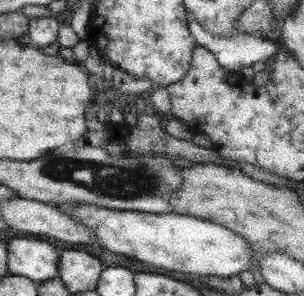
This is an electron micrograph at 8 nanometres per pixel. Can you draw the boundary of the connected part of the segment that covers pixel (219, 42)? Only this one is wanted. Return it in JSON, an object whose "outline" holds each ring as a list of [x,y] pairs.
{"outline":[[[190,16],[187,20],[187,29],[196,45],[209,49],[218,57],[219,65],[223,68],[239,71],[256,62],[265,63],[278,52],[274,44],[261,35],[242,33],[229,37],[213,37]]]}

